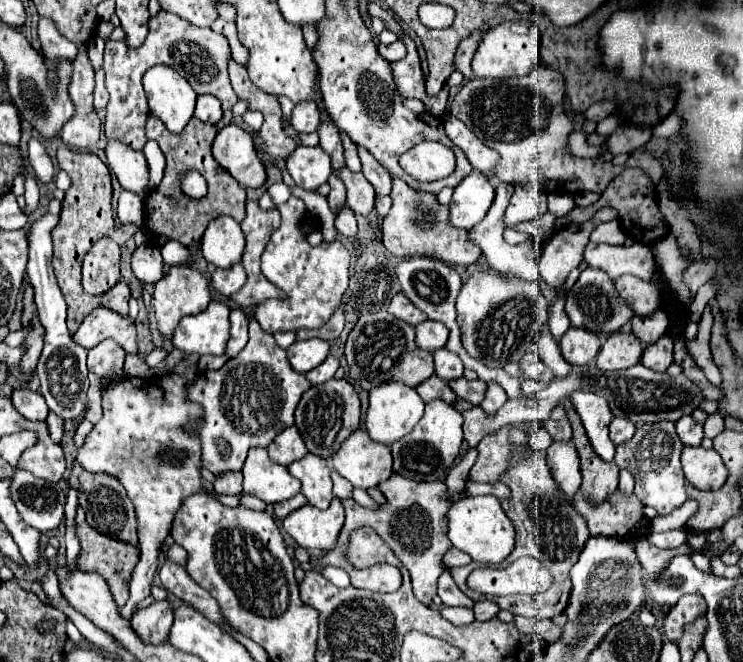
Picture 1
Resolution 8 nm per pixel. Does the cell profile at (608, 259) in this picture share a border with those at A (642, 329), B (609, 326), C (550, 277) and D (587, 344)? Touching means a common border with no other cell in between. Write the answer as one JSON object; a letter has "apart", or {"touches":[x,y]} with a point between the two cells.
{"A":"apart","B":{"touches":[603,270]},"C":{"touches":[583,250]},"D":"apart"}

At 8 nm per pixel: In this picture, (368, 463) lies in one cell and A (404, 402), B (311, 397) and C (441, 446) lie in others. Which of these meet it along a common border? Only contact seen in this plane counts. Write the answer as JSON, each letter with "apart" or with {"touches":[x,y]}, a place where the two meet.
{"A":{"touches":[373,439]},"B":{"touches":[343,441]},"C":{"touches":[391,460]}}

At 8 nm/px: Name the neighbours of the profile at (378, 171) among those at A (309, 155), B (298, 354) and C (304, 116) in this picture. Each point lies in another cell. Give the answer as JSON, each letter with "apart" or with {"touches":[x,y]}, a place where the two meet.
{"A":"apart","B":"apart","C":"apart"}

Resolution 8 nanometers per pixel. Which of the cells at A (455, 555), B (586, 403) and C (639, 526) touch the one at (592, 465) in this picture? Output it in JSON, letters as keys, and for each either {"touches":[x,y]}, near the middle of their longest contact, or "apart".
{"A":"apart","B":{"touches":[587,435]},"C":{"touches":[592,500]}}

